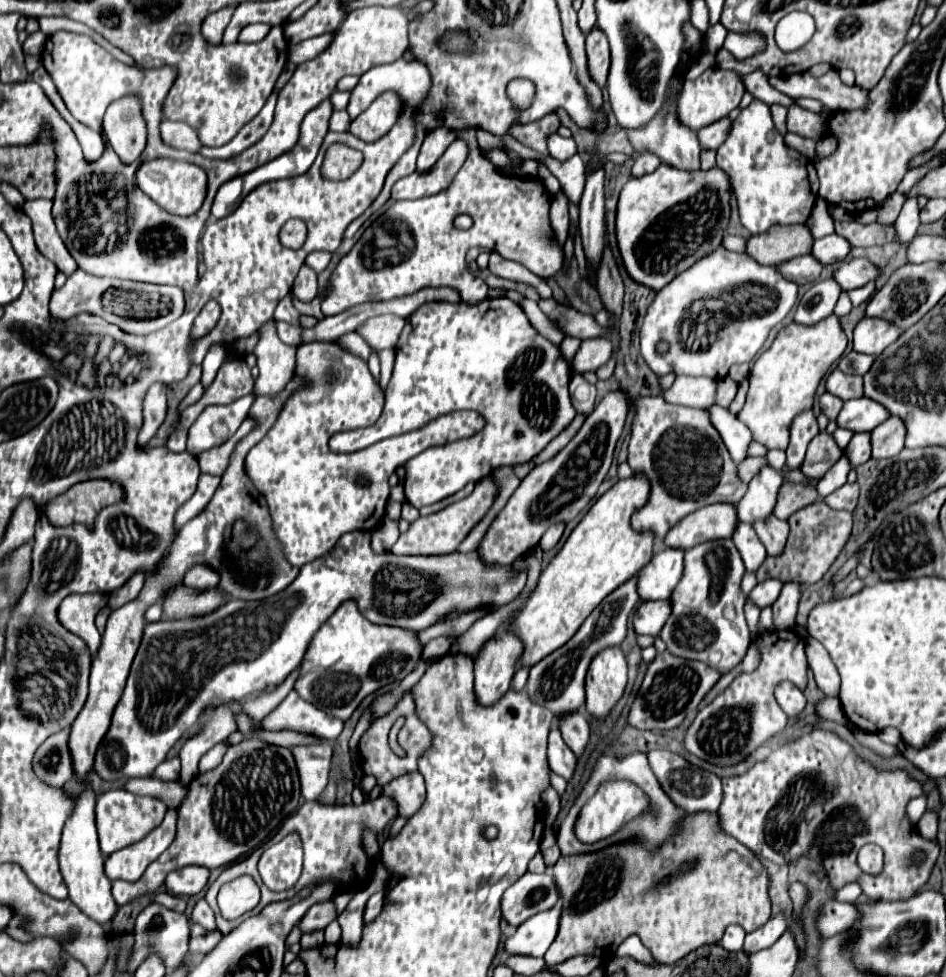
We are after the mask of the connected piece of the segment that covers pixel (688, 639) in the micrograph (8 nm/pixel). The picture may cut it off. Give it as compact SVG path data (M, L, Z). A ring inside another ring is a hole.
M716 539L700 543L686 551L684 557L684 577L672 591L672 615L666 621L666 625L660 631L660 639L668 645L668 651L676 657L702 661L708 667L716 669L720 675L726 675L732 671L746 655L750 645L750 631L744 619L744 603L746 595L740 591L740 581L744 577L746 569L742 563L742 557L736 549L736 545L730 539Z

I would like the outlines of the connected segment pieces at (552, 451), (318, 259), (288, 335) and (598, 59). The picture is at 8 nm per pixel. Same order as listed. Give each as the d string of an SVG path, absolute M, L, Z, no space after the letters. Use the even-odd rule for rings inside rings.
M578 413L576 417L574 417L574 421L534 459L534 463L544 463L544 461L548 461L548 459L552 459L560 449L564 449L566 445L568 445L568 441L578 433L578 429L582 427L582 423L584 423L584 419L586 419L586 415L584 413Z
M310 253L310 255L306 257L306 265L308 265L310 269L314 269L316 273L320 273L320 271L324 271L324 269L328 267L330 257L332 257L332 253Z
M274 321L276 325L276 333L280 337L280 341L288 343L288 345L300 345L300 333L296 327L284 323L284 321Z
M594 27L586 35L586 55L588 55L588 71L594 81L604 87L606 85L606 75L610 67L610 49L608 49L608 37L600 33L598 27Z

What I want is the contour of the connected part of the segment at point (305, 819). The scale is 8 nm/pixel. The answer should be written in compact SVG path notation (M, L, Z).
M378 797L370 803L363 803L359 806L352 805L320 805L316 801L306 801L304 805L298 807L296 813L288 817L288 821L280 827L276 837L272 841L280 841L284 835L290 831L298 831L302 845L304 845L304 871L300 881L284 891L284 893L274 893L270 889L262 889L262 899L256 905L256 913L266 907L272 901L280 899L290 899L296 893L300 893L306 885L320 885L324 877L336 885L346 885L346 883L366 883L370 879L370 871L374 861L370 863L370 857L362 845L362 835L364 829L370 829L372 833L380 833L388 821L392 821L398 815L396 801L392 797Z

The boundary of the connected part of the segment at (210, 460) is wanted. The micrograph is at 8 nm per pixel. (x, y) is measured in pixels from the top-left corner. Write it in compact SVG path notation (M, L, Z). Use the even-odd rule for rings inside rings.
M250 417L250 419L246 419L246 423L226 443L222 443L218 447L212 447L212 449L208 449L204 453L200 453L198 455L200 469L204 473L212 473L212 475L220 475L222 477L226 473L226 461L230 461L236 445L250 433L252 425L254 425L254 419Z

